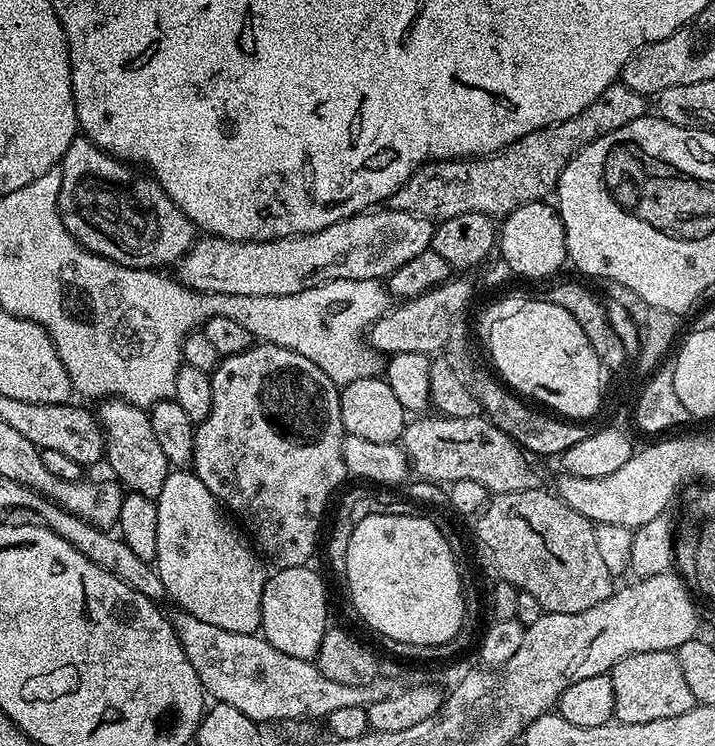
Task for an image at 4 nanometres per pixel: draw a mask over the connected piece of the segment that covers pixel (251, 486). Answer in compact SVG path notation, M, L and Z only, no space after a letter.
M263 342L253 343L251 348L242 350L242 354L223 357L210 375L214 402L210 406L208 417L195 425L194 458L190 465L191 471L196 473L198 479L206 486L206 490L210 490L210 494L214 494L214 498L219 500L221 505L241 525L244 523L248 527L247 535L254 541L255 547L265 557L268 555L276 563L277 569L303 568L311 561L308 559L316 552L316 539L320 536L320 519L323 518L324 511L328 508L328 499L331 498L332 491L348 476L342 458L342 446L346 433L342 426L342 414L340 413L340 388L330 378L326 378L326 374L322 370L318 370L318 366L314 366L314 362L310 362L310 358L302 358L302 354L289 348Z

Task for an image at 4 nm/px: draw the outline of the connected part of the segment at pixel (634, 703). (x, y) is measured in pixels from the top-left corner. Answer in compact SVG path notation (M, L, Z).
M643 652L630 654L617 662L610 673L614 686L615 719L621 724L654 722L662 718L674 718L686 714L697 703L690 686L678 666L675 652Z

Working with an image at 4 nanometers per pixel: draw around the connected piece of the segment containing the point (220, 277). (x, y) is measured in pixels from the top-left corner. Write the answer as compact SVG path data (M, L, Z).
M380 206L375 210L358 212L355 216L346 218L342 222L334 222L334 226L326 226L326 230L307 232L301 236L287 236L285 240L223 240L221 236L205 235L197 239L192 249L178 262L178 279L181 284L189 287L194 292L213 292L214 294L242 294L243 296L293 296L302 290L317 288L320 284L334 282L335 280L378 280L383 281L391 276L398 266L410 262L410 258L418 258L418 254L429 251L432 247L432 230L434 224L427 216L416 216L412 212L403 212L391 206Z

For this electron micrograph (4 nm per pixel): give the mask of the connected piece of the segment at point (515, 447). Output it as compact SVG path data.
M428 414L413 420L416 420L413 424L412 421L405 423L402 447L408 456L411 471L421 481L435 481L447 486L455 480L470 478L470 482L485 484L492 494L521 492L537 487L536 472L531 464L533 461L519 444L483 415L450 418Z

